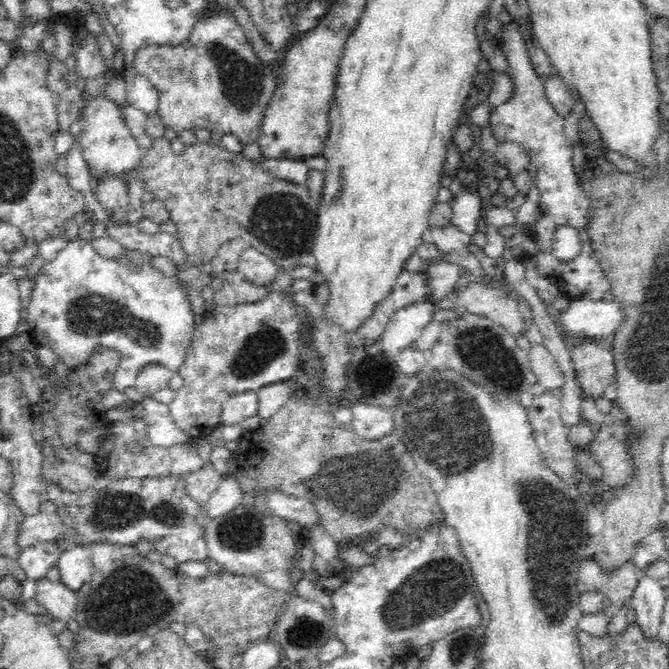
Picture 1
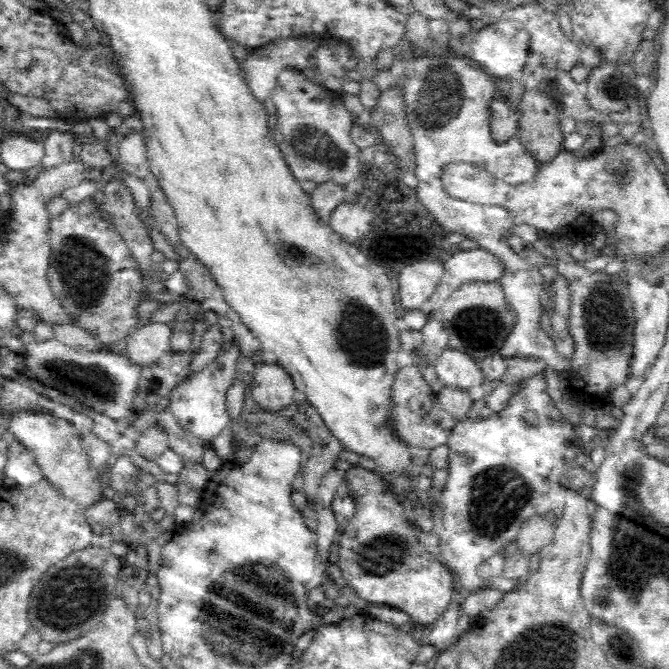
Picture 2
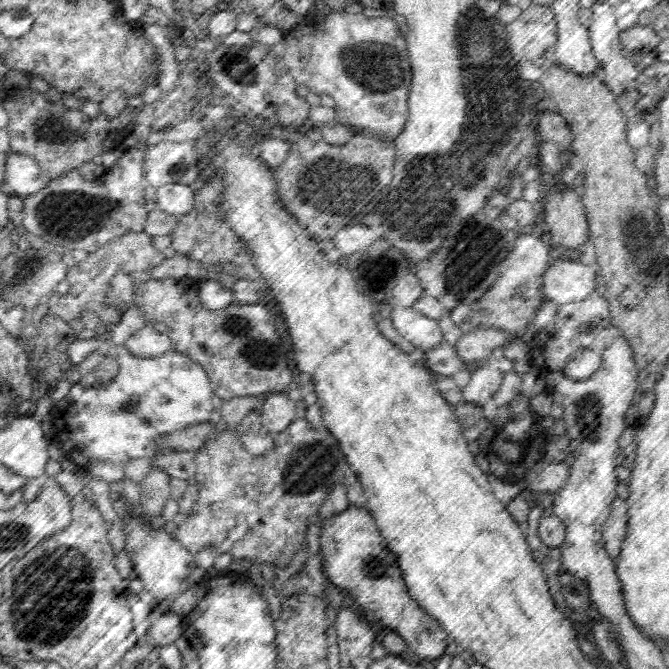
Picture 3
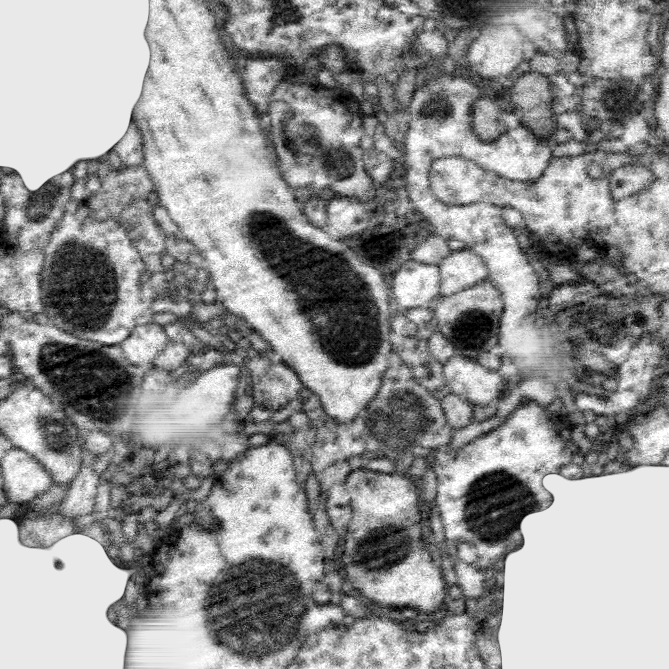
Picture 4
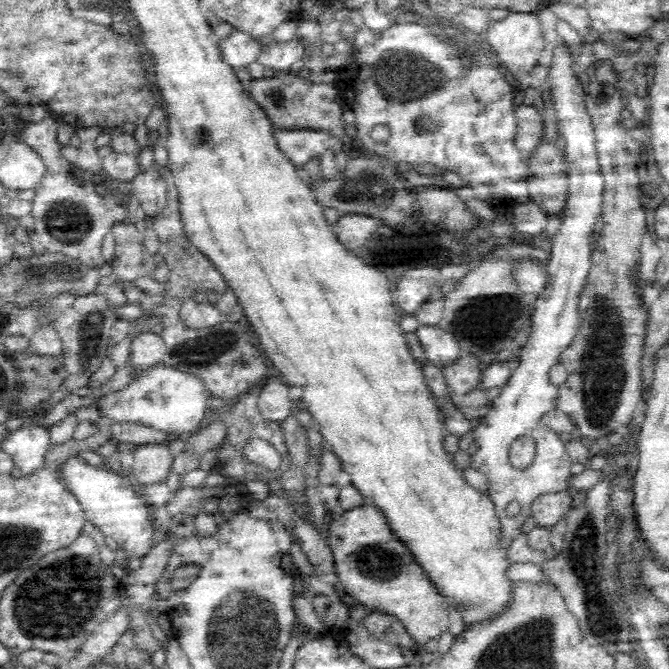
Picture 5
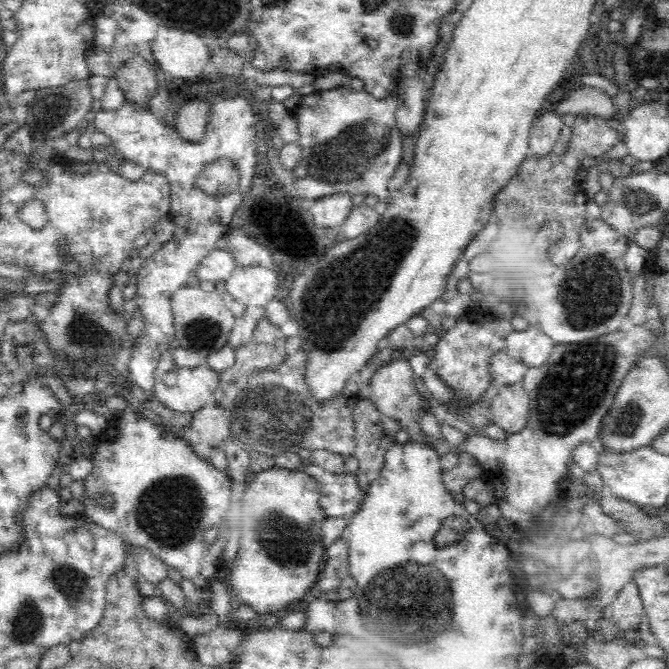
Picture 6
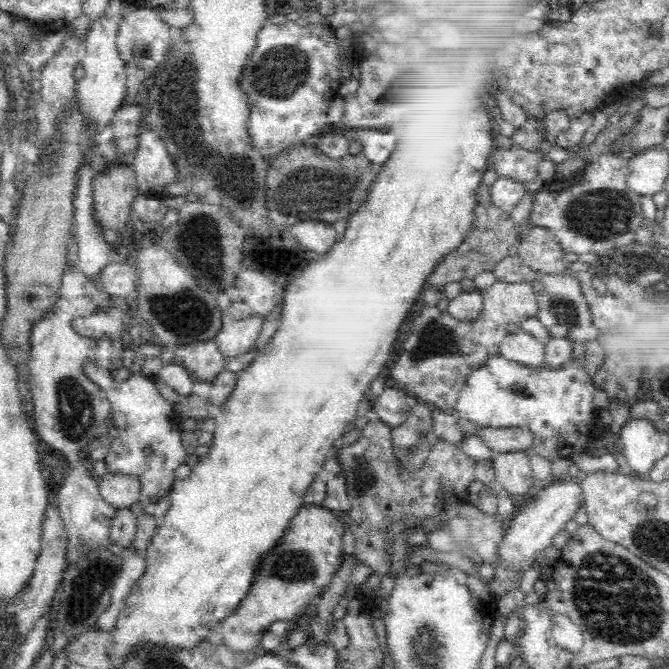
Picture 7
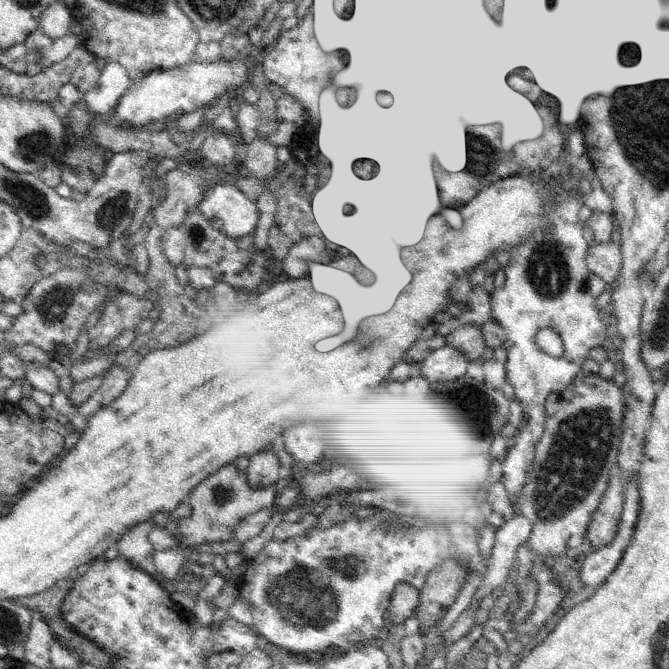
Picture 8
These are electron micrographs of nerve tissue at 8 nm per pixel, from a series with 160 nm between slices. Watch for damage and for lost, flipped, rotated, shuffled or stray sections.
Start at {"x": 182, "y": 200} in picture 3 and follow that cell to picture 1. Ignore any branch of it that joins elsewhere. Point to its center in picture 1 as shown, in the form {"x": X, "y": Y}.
{"x": 228, "y": 495}

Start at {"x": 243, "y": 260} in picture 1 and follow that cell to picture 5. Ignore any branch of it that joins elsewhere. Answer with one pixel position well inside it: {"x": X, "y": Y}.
{"x": 275, "y": 404}

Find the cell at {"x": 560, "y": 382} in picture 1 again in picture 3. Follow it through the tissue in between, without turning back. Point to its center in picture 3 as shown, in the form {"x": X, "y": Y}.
{"x": 514, "y": 299}

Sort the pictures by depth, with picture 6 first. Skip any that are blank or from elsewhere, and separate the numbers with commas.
6, 4, 2, 8, 5, 7, 3, 1

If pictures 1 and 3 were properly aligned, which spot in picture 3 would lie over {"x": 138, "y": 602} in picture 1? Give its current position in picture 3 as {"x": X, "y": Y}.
{"x": 76, "y": 127}

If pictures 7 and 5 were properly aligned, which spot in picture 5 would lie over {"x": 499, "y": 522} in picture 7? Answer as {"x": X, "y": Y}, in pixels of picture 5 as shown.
{"x": 169, "y": 522}

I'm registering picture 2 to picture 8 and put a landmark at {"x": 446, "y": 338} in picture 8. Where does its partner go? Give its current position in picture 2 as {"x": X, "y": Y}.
{"x": 437, "y": 382}

